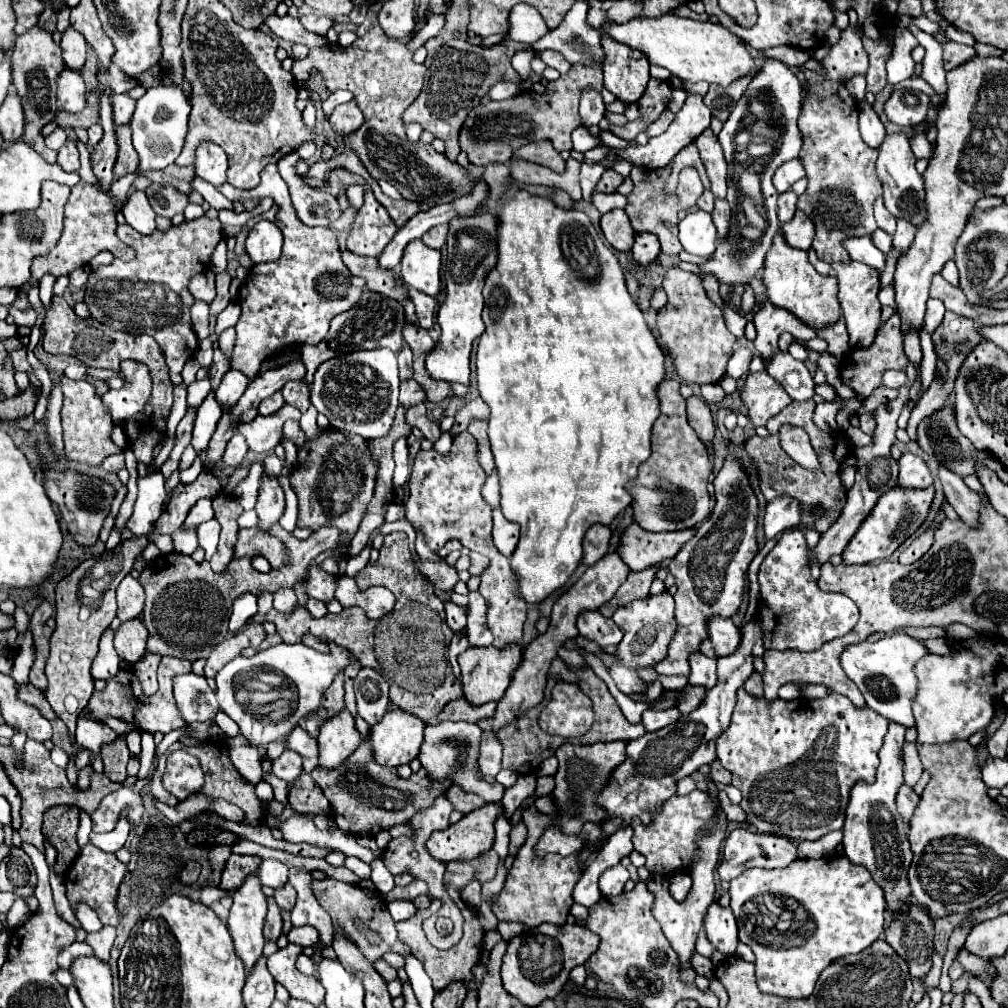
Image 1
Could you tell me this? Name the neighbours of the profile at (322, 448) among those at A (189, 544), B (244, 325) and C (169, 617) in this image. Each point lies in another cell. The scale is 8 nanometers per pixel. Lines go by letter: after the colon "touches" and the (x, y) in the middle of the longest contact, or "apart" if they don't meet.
A: apart
B: apart
C: touches (332, 527)

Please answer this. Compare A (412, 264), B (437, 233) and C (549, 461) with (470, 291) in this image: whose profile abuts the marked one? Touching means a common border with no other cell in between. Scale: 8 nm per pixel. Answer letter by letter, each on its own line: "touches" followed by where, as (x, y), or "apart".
A: touches (441, 274)
B: touches (446, 234)
C: touches (486, 275)

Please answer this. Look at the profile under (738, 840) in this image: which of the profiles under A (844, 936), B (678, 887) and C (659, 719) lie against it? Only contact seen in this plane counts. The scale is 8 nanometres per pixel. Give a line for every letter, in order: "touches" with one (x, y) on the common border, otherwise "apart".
A: touches (765, 868)
B: apart
C: apart

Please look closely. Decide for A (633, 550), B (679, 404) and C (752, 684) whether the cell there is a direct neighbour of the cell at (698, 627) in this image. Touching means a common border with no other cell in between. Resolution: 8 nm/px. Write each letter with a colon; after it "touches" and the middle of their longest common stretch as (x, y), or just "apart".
A: touches (682, 546)
B: touches (709, 515)
C: apart

